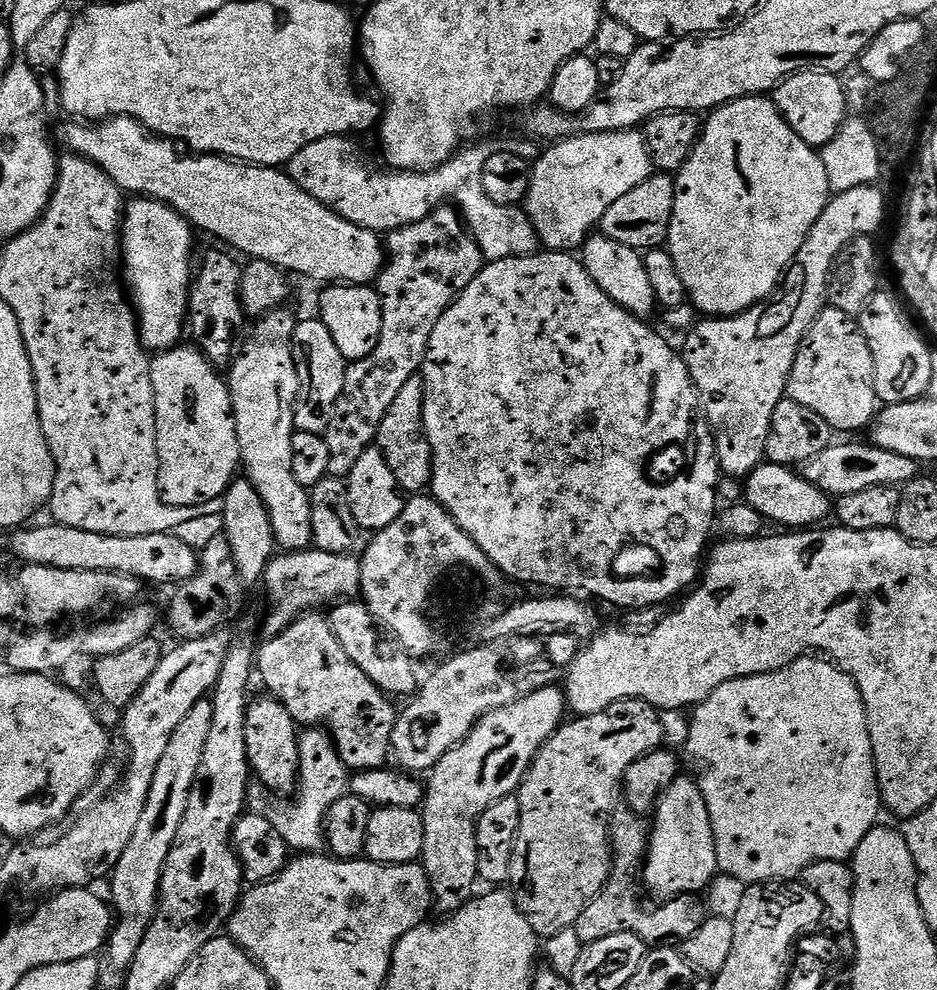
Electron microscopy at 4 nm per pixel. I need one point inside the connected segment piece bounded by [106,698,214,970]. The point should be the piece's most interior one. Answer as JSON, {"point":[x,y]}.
{"point":[136,880]}

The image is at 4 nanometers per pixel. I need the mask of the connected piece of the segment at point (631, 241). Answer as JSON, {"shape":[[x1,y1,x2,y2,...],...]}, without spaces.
{"shape":[[654,174,642,182,642,186,634,186,630,194,618,198,610,210,600,219,599,235,610,238,614,242,622,242,622,246,630,246,637,250,661,247,667,241,670,222,674,214,674,194,676,181,668,174]]}

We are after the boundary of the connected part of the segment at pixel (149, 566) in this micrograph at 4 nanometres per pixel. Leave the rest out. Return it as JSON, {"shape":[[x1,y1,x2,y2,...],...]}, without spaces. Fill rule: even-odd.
{"shape":[[47,522,48,524,40,524,37,528,33,526,24,526,19,530,13,531,12,536,12,552,24,564,37,564,38,566,50,566,58,570,82,570,83,572,117,572,123,576,132,576,134,579,148,584,169,584,175,586,183,584,185,580,189,580,191,576,196,575,198,567,198,552,197,549,192,549,184,540,179,540,179,535,171,532,163,532,162,534,134,534,134,538,126,538,125,536,115,536,114,534,90,534,90,530,74,530,74,526,62,526,55,522]]}

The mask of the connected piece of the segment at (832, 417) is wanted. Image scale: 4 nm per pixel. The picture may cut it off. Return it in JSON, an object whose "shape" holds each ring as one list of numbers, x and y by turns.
{"shape":[[826,306,802,338,788,379,787,399,814,410,831,426,833,433,860,432,877,418,874,390,874,357,862,334,857,317]]}

